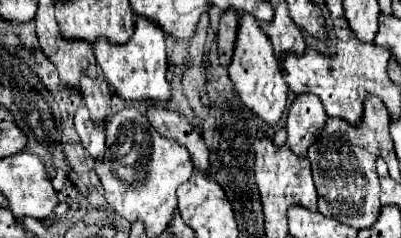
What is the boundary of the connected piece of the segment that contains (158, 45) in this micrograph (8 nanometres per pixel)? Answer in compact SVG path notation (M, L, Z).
M137 20L135 34L131 40L119 48L99 40L95 44L95 58L103 72L103 78L109 82L111 92L121 100L143 102L143 100L171 100L171 88L167 82L167 54L165 54L165 36L147 20Z

